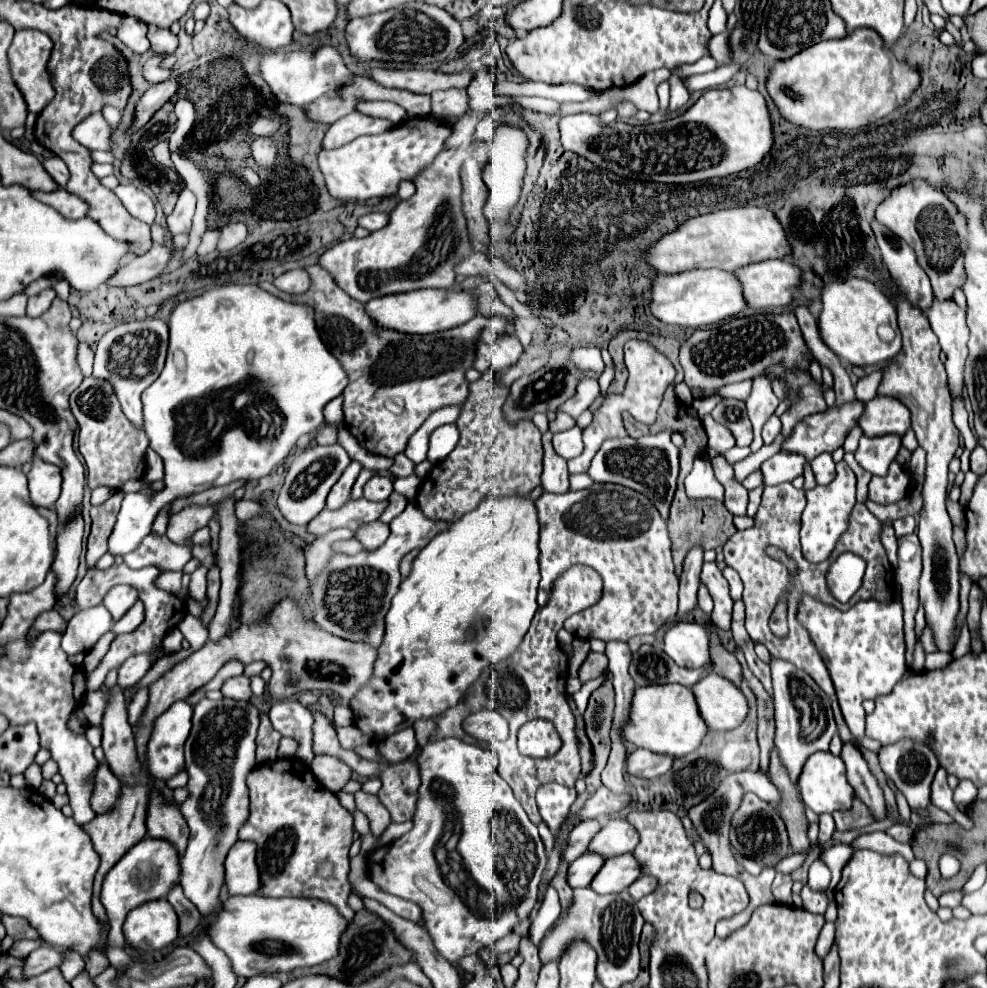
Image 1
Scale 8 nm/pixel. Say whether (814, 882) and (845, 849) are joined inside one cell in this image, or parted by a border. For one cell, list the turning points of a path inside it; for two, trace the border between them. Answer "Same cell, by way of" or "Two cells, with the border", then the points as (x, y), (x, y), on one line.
Two cells, with the border (823, 852), (823, 861), (826, 863), (826, 866), (828, 866), (828, 868), (830, 869), (830, 872), (832, 872), (831, 889), (834, 890)

